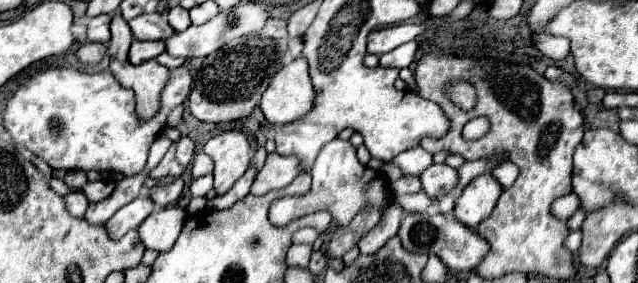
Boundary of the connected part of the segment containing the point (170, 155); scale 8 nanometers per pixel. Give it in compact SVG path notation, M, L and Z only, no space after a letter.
M176 144L170 146L170 150L166 152L166 156L160 160L160 164L150 172L152 178L166 178L166 176L180 176L184 172L184 168L176 162L174 158L174 150L176 150Z

